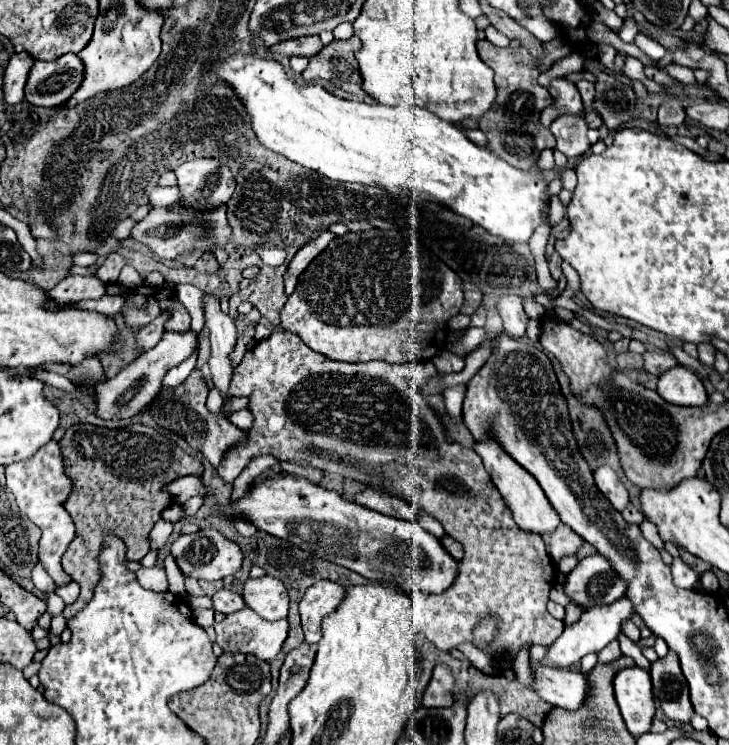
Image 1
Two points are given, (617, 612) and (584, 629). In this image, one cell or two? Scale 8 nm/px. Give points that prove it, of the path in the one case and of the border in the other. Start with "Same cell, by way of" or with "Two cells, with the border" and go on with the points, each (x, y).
Same cell, by way of (603, 630)

